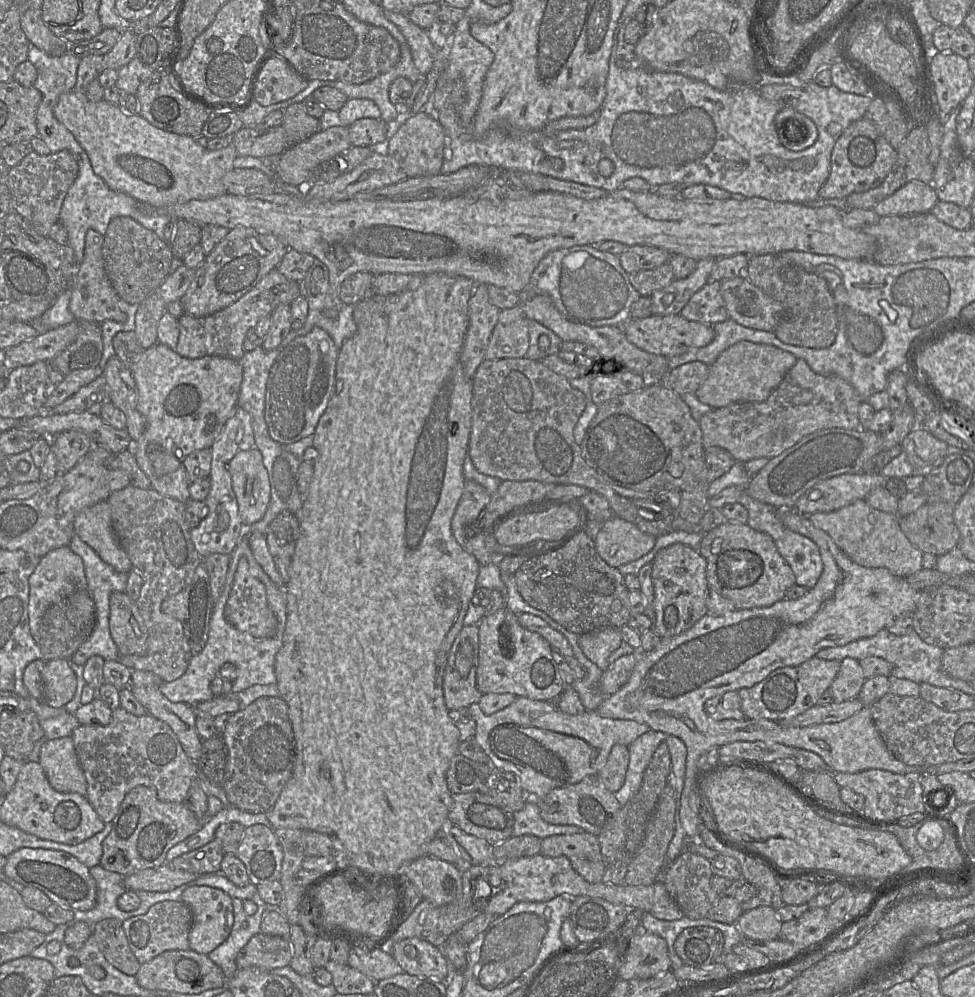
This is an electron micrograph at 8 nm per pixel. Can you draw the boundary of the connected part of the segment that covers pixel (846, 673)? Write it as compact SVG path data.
M850 657L844 658L837 676L830 685L834 703L857 698L865 680L859 661Z

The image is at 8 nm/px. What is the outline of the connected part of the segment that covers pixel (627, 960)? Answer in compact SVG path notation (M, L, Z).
M639 929L630 937L629 947L617 970L618 979L647 979L671 969L667 942L654 933Z

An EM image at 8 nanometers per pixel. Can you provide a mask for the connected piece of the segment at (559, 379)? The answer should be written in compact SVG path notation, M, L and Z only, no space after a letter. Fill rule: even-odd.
M524 357L484 360L473 378L472 424L468 444L468 454L473 465L478 472L501 481L535 480L556 485L583 486L604 496L609 502L613 516L635 524L641 531L656 538L670 532L673 510L667 506L664 508L664 504L656 500L657 495L615 485L586 463L573 435L574 427L585 405L586 397L580 390L573 388L566 377L551 371L540 361ZM646 503L655 504L661 509L657 520L641 515L641 512L645 513Z

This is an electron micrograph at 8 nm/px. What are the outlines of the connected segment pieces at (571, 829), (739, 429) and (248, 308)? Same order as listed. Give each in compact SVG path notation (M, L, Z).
M528 801L525 806L514 812L512 836L534 835L540 839L553 835L572 835L585 832L574 825L554 825L541 818L537 801Z
M798 359L765 401L737 402L725 407L715 408L703 415L698 423L702 431L704 449L718 446L728 451L736 461L745 463L755 458L771 459L778 456L805 436L818 430L830 428L860 429L861 422L858 417L860 404L860 396L849 382L839 376L817 374L805 360Z
M273 269L253 289L222 310L204 317L183 313L178 319L179 338L176 352L189 359L220 356L238 361L245 353L243 342L248 330L261 318L271 315L277 306L290 305L300 295L302 295L301 282L290 280L277 269Z

